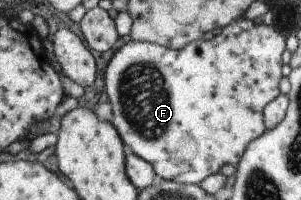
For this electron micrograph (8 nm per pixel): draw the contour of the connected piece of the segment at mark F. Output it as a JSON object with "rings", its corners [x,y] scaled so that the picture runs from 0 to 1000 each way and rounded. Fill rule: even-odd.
{"rings":[[[811,80],[781,105],[764,105],[738,135],[731,170],[704,180],[698,200],[658,195],[628,210],[591,250],[532,230],[518,215],[432,200],[375,265],[352,340],[346,340],[346,460],[372,550],[369,620],[395,670],[412,730],[425,730],[442,775],[462,780],[472,800],[492,810],[532,890],[591,920],[661,920],[688,880],[724,865],[738,830],[751,830],[751,820],[781,830],[824,710],[857,690],[864,670],[884,655],[870,610],[870,545],[930,470],[924,405],[934,385],[930,270],[947,245],[944,200],[947,190],[917,160],[904,125],[877,125],[870,110],[867,120],[847,120]]]}

